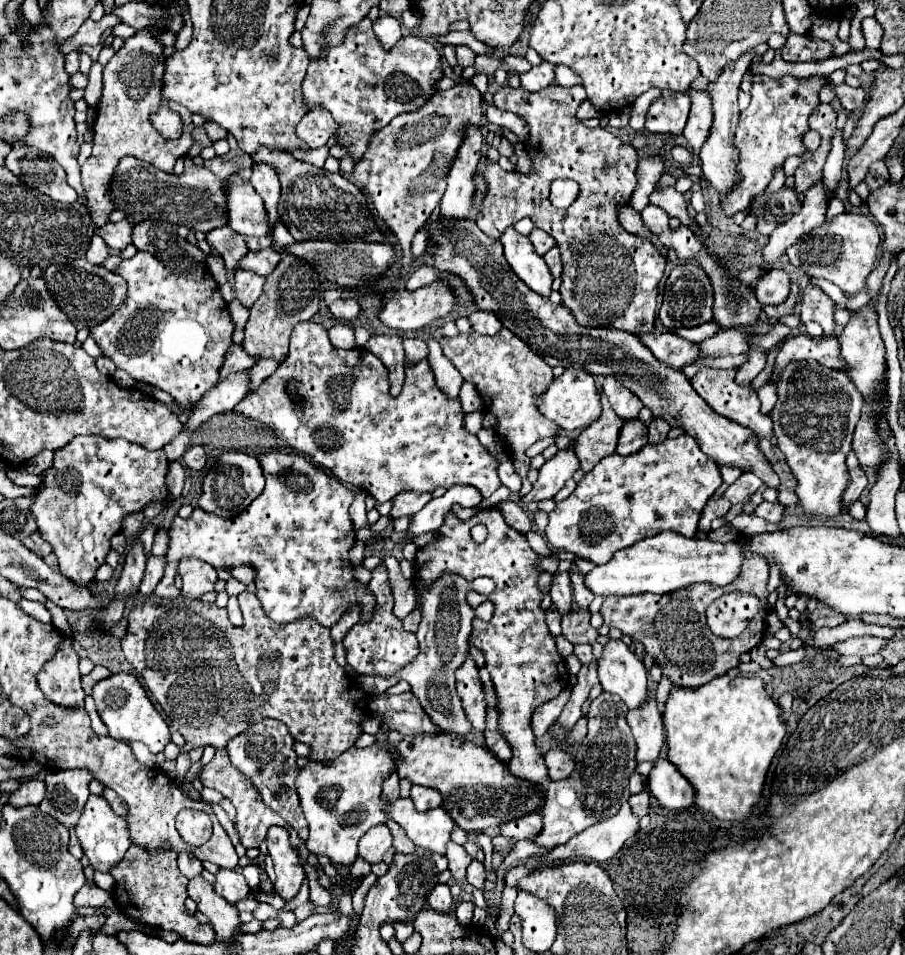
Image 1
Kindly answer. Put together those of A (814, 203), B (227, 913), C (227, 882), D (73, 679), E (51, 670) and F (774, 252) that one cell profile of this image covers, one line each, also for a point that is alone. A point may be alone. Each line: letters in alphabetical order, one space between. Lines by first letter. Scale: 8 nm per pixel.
A F
B
C
D E

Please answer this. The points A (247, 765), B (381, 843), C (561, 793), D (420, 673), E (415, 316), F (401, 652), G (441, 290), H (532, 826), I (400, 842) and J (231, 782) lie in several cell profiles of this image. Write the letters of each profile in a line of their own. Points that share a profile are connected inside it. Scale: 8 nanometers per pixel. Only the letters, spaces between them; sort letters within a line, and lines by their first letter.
A
B
C
D
E G
F
H
I
J

